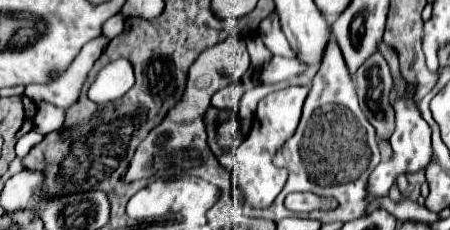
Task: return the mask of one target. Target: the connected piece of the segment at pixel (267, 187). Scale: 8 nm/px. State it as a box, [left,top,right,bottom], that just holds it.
[234,87,308,209]

